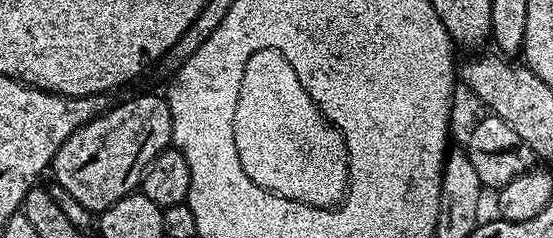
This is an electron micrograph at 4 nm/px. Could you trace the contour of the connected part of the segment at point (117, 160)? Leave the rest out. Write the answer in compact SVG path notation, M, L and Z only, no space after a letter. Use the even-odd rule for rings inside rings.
M163 94L136 95L117 107L116 104L109 106L107 111L79 127L70 137L66 137L66 141L52 159L50 171L51 174L56 174L55 182L60 183L86 210L99 213L122 197L133 194L139 188L150 161L154 161L154 157L165 151L171 142L172 118L167 98Z

